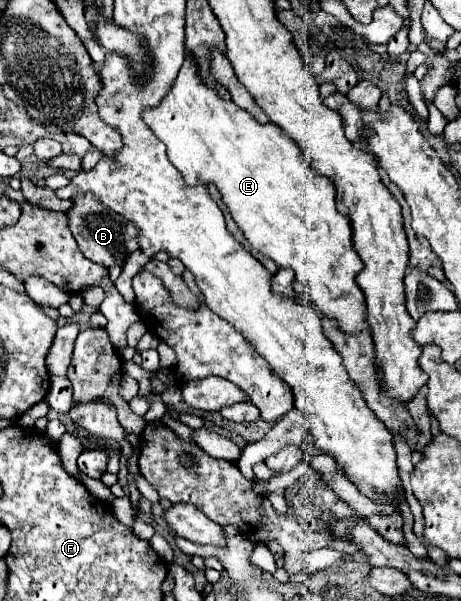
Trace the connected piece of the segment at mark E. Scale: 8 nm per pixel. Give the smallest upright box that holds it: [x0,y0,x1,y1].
[141,51,367,333]

